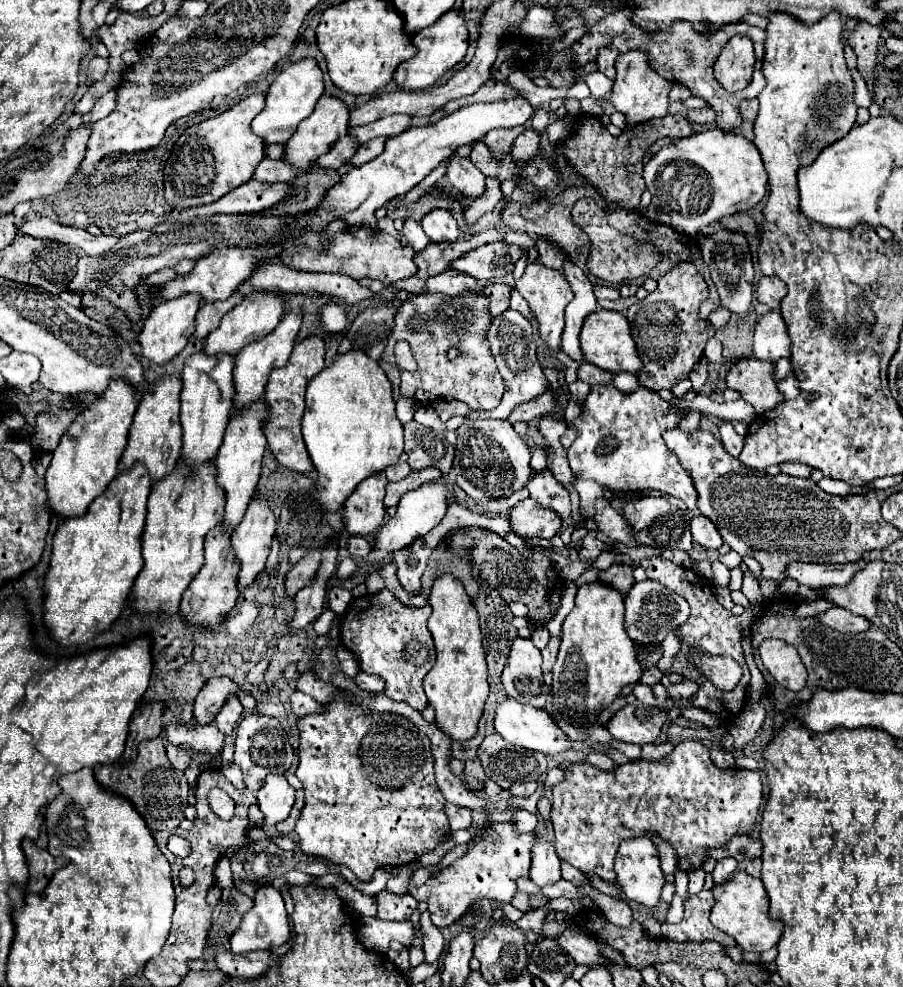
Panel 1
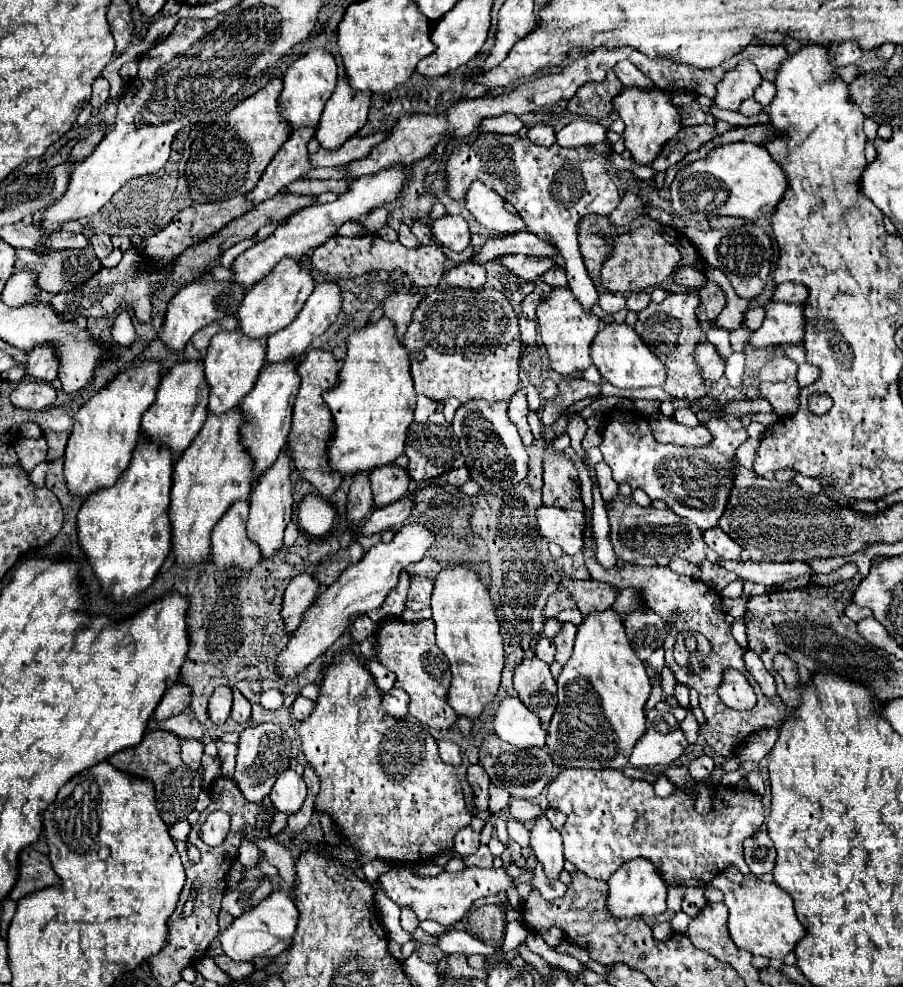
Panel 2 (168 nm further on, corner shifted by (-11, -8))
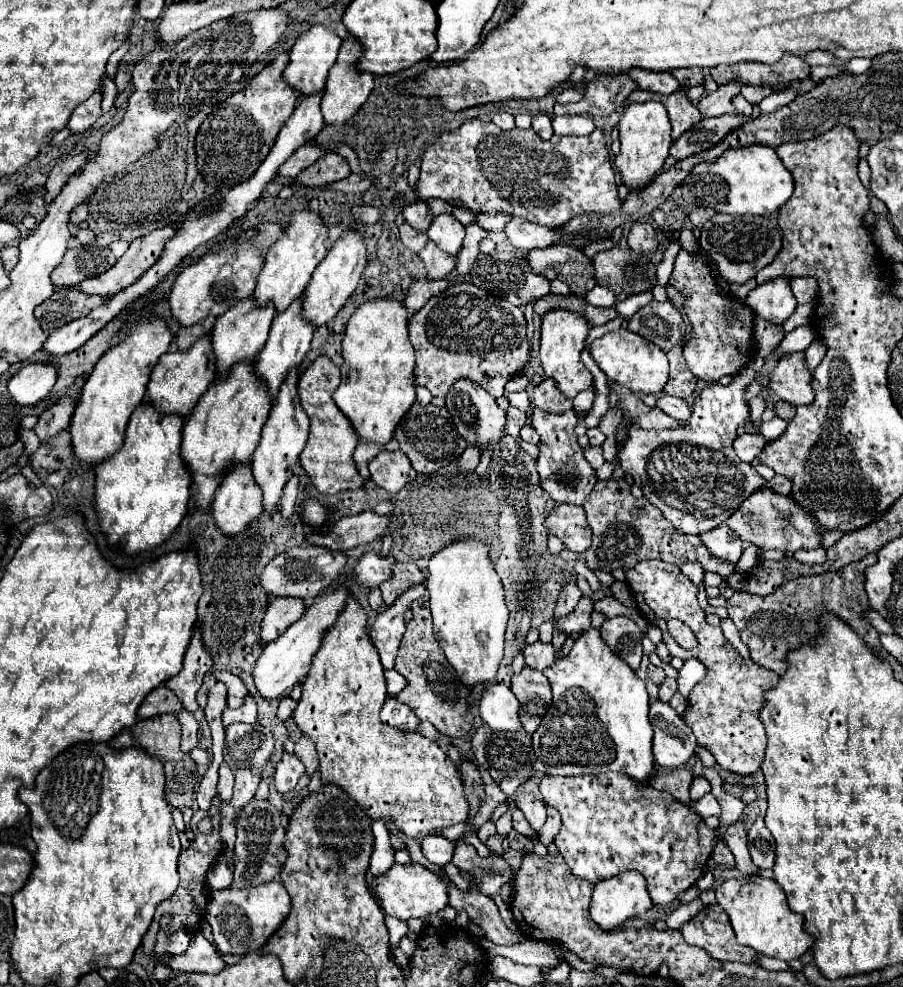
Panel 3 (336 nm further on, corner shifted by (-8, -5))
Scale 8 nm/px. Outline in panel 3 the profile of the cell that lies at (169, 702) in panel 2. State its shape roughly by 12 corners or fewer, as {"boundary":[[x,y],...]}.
{"boundary":[[196,628],[184,666],[166,680],[186,710],[196,712],[196,692],[212,658]]}

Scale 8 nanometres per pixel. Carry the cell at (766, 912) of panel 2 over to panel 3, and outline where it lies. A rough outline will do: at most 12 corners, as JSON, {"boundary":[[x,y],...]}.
{"boundary":[[776,880],[716,884],[740,944],[792,962],[812,948]]}

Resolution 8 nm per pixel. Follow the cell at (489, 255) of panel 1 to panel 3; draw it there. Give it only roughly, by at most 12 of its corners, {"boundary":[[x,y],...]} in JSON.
{"boundary":[[572,246],[528,252],[534,272],[568,284],[574,296],[596,286],[592,260]]}

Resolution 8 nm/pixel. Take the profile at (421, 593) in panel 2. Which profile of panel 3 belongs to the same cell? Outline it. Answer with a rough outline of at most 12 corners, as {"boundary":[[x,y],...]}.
{"boundary":[[420,584],[376,616],[370,638],[382,666],[394,668],[404,636],[404,610],[426,594]]}

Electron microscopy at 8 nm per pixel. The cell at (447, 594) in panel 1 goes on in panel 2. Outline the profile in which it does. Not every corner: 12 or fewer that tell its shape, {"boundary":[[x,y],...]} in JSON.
{"boundary":[[443,569],[431,609],[453,673],[447,703],[477,721],[503,641],[475,571]]}

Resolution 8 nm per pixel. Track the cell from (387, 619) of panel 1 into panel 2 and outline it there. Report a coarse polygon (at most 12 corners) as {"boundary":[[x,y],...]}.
{"boundary":[[381,621],[379,663],[409,693],[409,713],[435,729],[457,715],[447,705],[449,663],[435,621]]}

